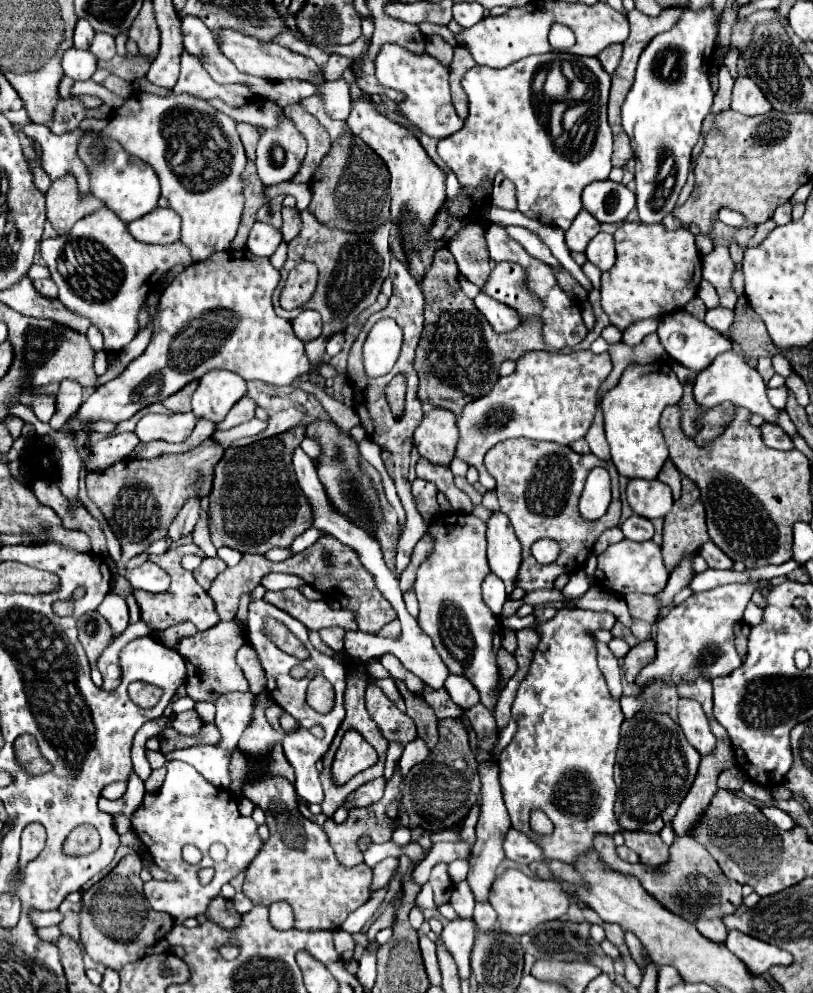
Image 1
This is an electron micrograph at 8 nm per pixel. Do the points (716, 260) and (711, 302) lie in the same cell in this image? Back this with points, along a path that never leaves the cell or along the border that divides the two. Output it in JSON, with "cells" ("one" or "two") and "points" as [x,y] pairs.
{"cells":"two","points":[[703,279],[710,282],[710,284],[712,284],[712,286],[714,286],[714,288],[716,289],[716,292],[718,293],[720,299],[720,305]]}

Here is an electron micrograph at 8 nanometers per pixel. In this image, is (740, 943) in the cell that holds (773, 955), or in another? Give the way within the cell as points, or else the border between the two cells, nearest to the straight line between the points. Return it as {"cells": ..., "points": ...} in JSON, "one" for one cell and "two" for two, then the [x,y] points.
{"cells":"one","points":[[757,946]]}

